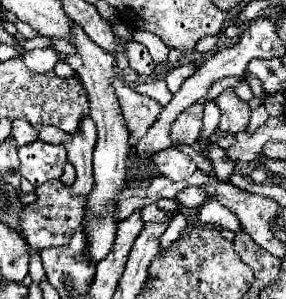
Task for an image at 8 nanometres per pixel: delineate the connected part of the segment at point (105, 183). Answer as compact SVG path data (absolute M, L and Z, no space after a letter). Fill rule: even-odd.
M75 25L75 39L73 45L77 49L77 55L67 55L65 61L77 71L87 95L89 95L89 117L97 125L97 145L93 153L93 173L95 173L95 187L89 195L87 203L87 215L85 215L85 225L87 225L87 241L89 241L89 255L93 261L101 261L115 239L115 227L117 221L113 219L113 207L117 193L125 189L125 177L127 177L127 157L129 157L129 133L127 133L127 121L121 113L121 103L119 97L113 91L113 77L115 77L115 57L111 53L105 53L101 47L97 47L85 31Z

